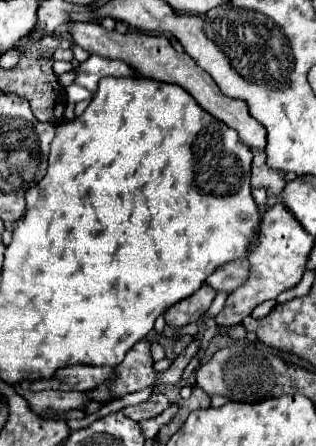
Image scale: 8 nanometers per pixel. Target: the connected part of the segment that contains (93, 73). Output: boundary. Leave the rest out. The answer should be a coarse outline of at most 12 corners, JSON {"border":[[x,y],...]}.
{"border":[[89,56],[77,66],[75,84],[97,90],[103,76],[133,76],[121,60]]}

